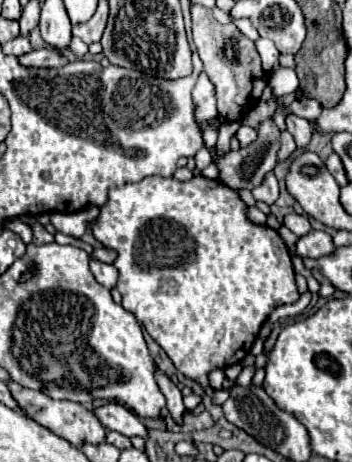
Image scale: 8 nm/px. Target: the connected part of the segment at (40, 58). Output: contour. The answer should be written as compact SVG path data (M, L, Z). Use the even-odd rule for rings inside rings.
M34 49L22 55L20 63L26 67L62 67L68 63L68 57L58 49Z

